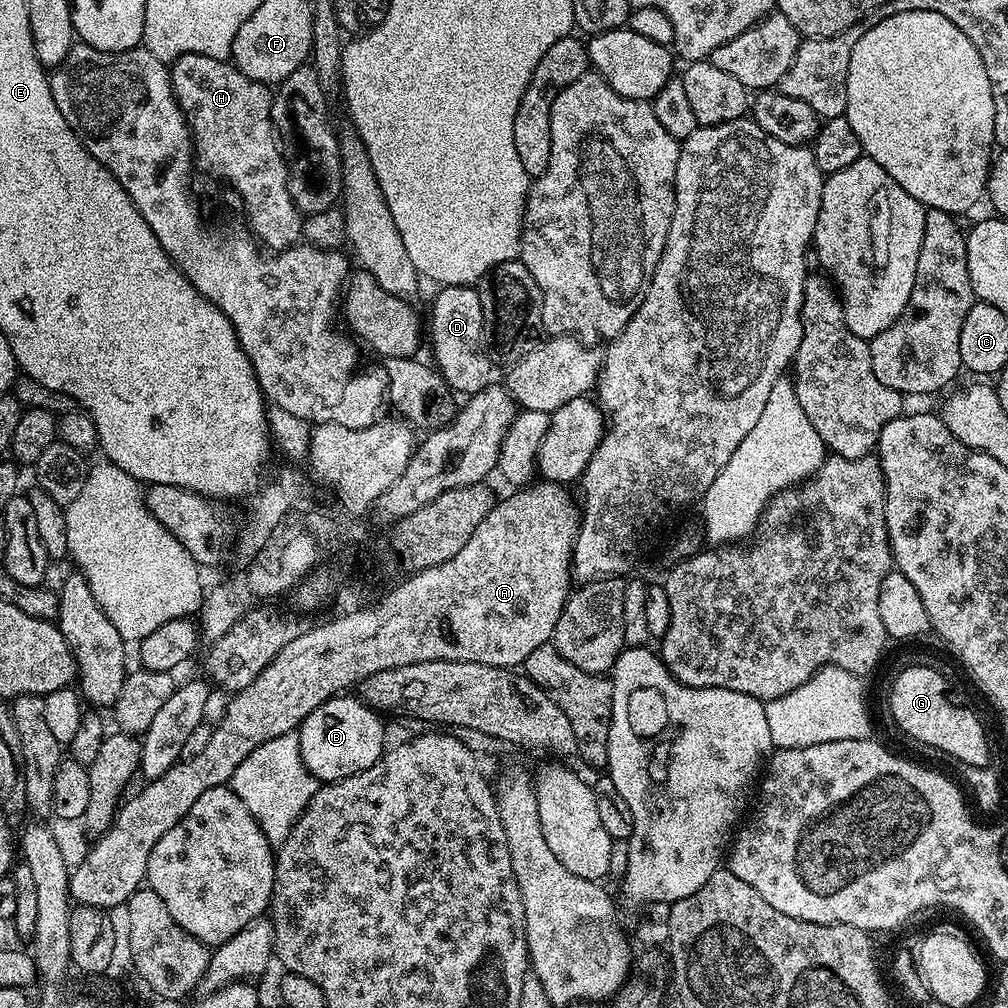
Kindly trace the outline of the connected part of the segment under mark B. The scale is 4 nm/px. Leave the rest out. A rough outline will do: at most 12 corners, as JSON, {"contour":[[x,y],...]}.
{"contour":[[337,694],[300,723],[306,770],[345,780],[386,751],[381,713]]}

